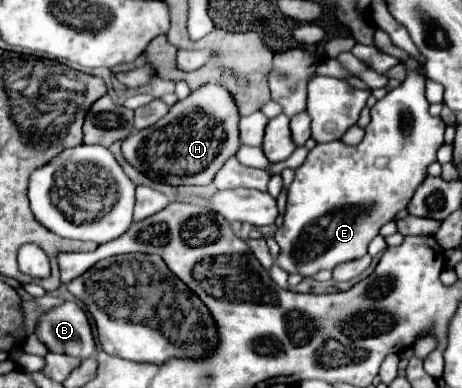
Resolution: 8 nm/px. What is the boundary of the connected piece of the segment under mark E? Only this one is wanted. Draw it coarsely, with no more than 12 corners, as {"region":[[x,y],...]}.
{"region":[[416,58],[364,140],[316,144],[276,264],[362,258],[444,144]]}

